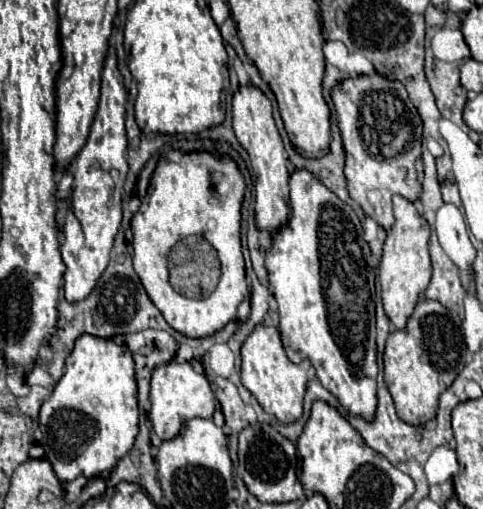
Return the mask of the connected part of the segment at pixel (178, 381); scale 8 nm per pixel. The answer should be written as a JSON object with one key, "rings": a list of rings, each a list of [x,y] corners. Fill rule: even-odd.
{"rings":[[[169,362],[153,370],[149,420],[153,424],[153,430],[163,440],[177,436],[179,428],[189,418],[213,418],[215,404],[217,400],[215,400],[215,394],[211,392],[209,380],[205,378],[205,374],[195,372],[189,362]]]}

